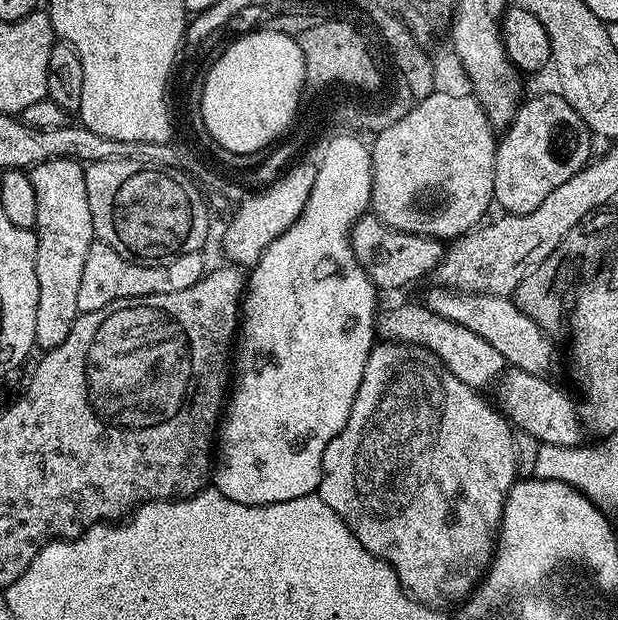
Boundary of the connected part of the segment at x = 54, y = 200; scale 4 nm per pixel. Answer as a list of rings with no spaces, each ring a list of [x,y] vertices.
[[[55,157],[52,161],[43,161],[32,166],[30,176],[34,185],[34,196],[38,199],[38,219],[36,220],[36,274],[38,275],[38,319],[34,319],[34,335],[36,336],[35,348],[40,351],[47,351],[58,347],[58,343],[63,343],[66,335],[70,335],[70,327],[74,327],[78,311],[78,287],[82,287],[82,267],[86,263],[86,255],[90,251],[96,232],[94,223],[90,219],[90,199],[86,199],[86,179],[84,178],[85,166],[79,161],[71,161],[65,157]]]

